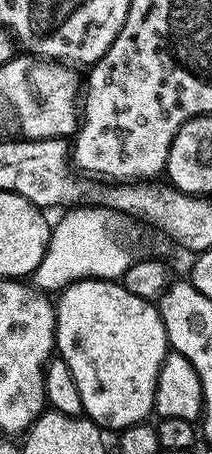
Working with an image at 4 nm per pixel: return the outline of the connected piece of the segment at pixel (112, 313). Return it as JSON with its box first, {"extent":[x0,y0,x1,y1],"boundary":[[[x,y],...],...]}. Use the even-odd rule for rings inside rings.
{"extent":[56,281,168,431],"boundary":[[[75,281],[56,297],[56,349],[60,360],[72,371],[72,379],[76,379],[83,414],[95,425],[106,431],[121,431],[130,425],[143,424],[146,416],[154,413],[156,383],[168,352],[168,342],[162,316],[149,300],[132,295],[118,281]]]}

